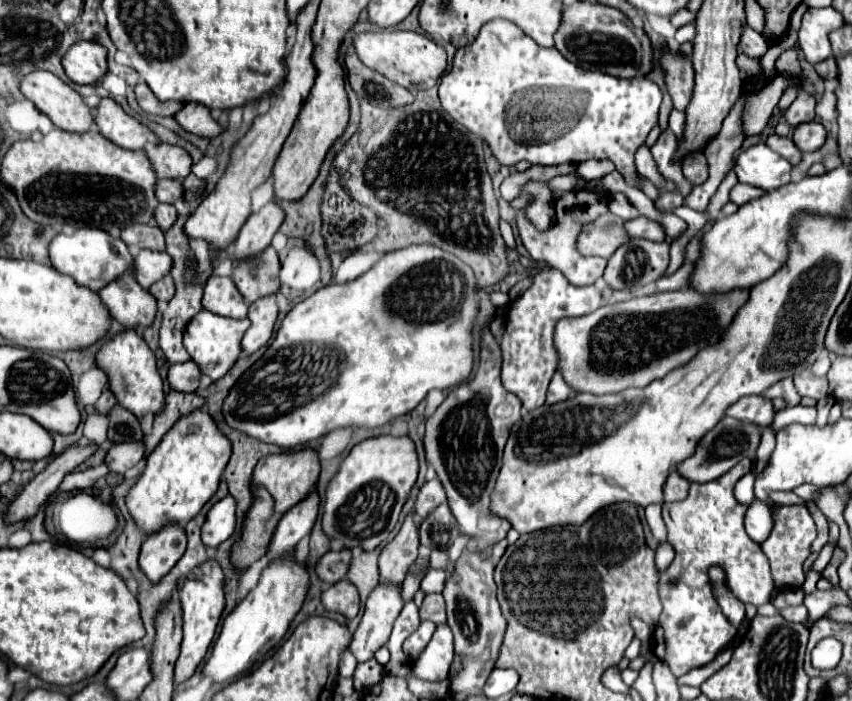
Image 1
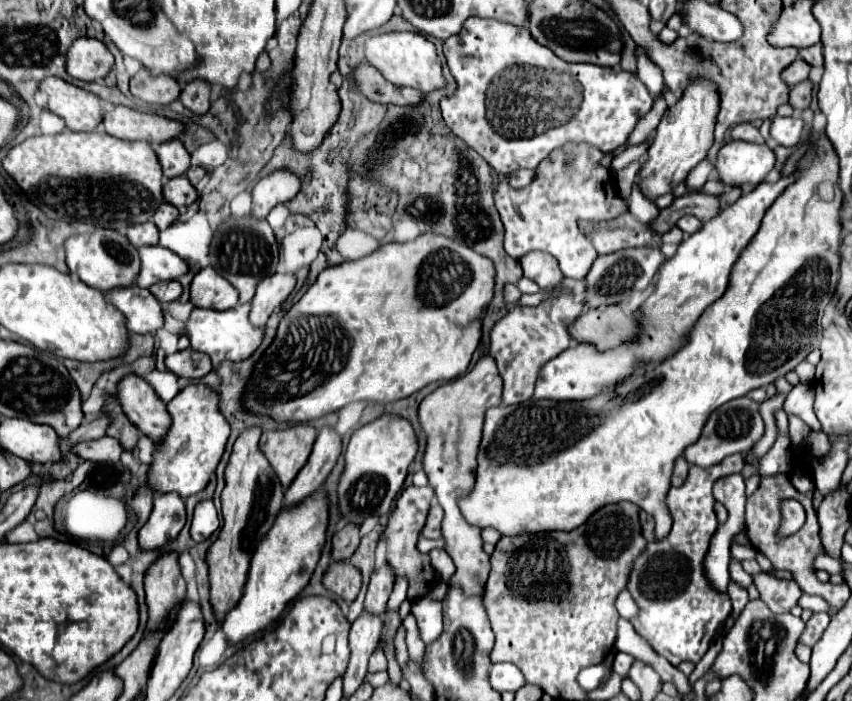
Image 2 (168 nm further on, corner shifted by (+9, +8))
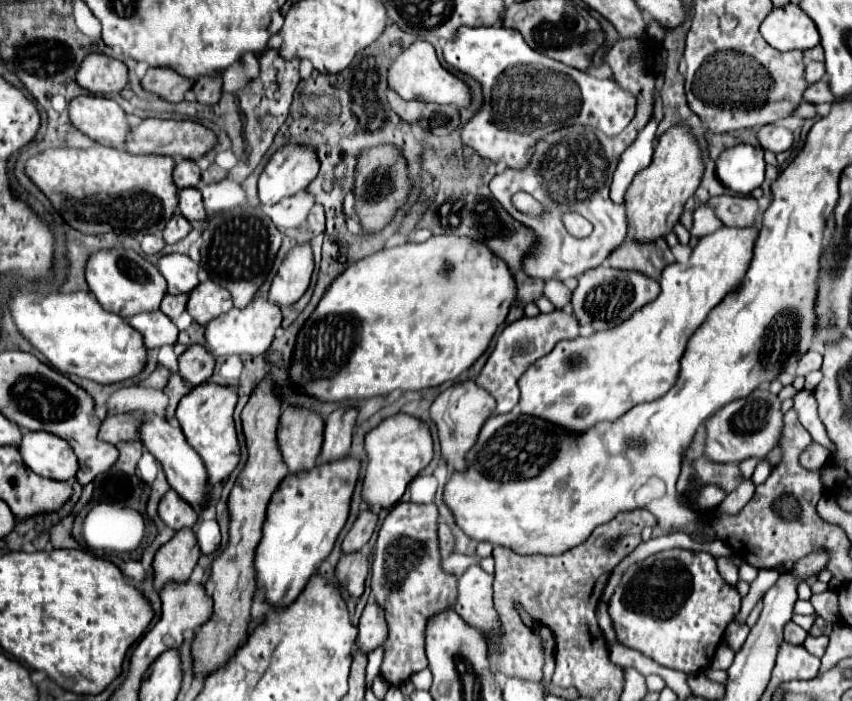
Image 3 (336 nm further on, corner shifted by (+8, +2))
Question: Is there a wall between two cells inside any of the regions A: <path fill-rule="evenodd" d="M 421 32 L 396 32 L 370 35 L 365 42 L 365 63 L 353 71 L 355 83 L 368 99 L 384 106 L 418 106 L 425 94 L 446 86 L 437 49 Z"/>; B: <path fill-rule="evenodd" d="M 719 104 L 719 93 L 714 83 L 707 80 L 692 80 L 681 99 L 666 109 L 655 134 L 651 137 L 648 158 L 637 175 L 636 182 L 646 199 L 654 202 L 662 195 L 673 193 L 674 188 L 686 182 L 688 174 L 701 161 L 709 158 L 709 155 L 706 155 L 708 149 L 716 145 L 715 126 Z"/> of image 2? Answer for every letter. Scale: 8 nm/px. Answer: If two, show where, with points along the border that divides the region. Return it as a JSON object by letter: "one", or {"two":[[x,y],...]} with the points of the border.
{"A":{"two":[[365,62],[373,66],[386,79],[397,86],[417,88],[425,93]]},"B":"one"}

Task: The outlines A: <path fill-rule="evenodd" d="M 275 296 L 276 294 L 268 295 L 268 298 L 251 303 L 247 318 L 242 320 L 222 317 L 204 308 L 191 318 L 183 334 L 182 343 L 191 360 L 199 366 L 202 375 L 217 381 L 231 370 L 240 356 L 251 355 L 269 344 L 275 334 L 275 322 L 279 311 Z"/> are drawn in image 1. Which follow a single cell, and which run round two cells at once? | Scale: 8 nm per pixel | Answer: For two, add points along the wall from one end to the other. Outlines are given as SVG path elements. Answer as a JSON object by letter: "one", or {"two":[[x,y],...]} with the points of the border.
{"A":{"two":[[247,317],[249,324],[239,342],[242,355]]}}

